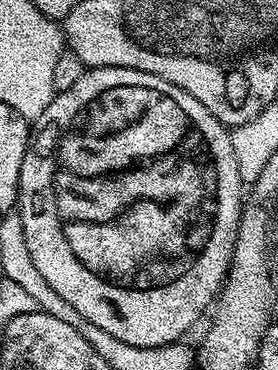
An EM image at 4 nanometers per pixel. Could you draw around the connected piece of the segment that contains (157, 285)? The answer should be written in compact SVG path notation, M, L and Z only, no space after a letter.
M89 68L82 74L82 78L78 78L78 82L74 82L74 86L70 86L70 90L57 92L52 97L50 106L46 106L46 110L42 110L42 114L34 122L34 127L31 129L28 138L28 149L24 155L22 170L20 171L18 211L22 222L22 230L26 234L26 248L30 250L30 256L34 258L34 264L38 266L42 278L46 278L46 282L50 282L50 286L54 286L54 290L58 290L58 294L62 294L62 298L66 298L66 302L70 302L70 306L74 306L74 310L78 310L78 314L82 314L82 318L86 318L86 322L94 322L94 326L106 330L106 334L114 334L114 338L118 338L118 342L126 342L130 346L166 346L167 344L177 343L181 338L184 338L184 335L195 326L196 319L204 311L205 315L213 307L216 297L220 295L220 290L224 287L224 279L228 277L228 268L232 264L236 235L240 229L240 209L245 200L246 182L238 174L238 158L234 158L232 133L225 124L218 122L218 118L214 118L214 114L210 114L210 110L206 110L206 106L202 106L202 102L198 102L198 98L190 98L190 94L186 94L186 90L182 90L154 74L146 74L142 70Z

